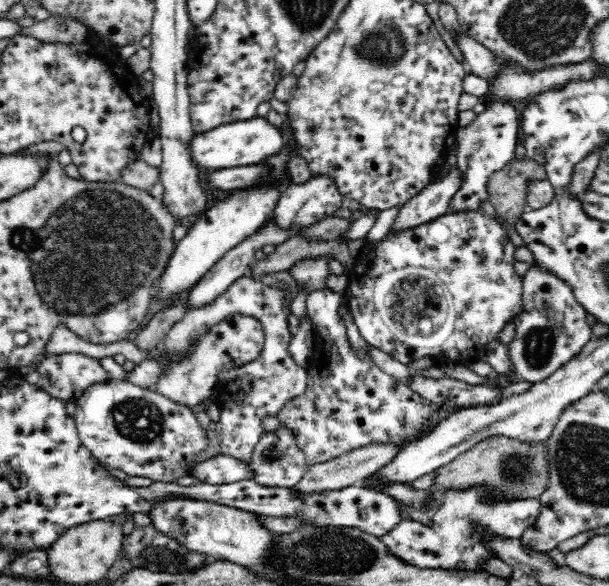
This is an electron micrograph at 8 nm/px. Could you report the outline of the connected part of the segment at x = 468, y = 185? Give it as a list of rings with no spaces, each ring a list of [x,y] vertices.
[[[491,97],[486,99],[485,105],[485,110],[477,113],[470,124],[457,129],[455,148],[458,160],[455,166],[461,171],[462,186],[454,195],[449,212],[481,211],[483,202],[489,198],[487,181],[494,172],[505,168],[515,156],[519,128],[517,110],[510,102]]]

